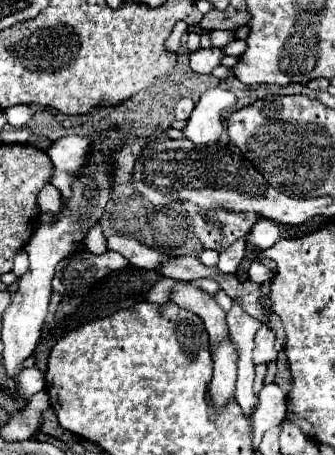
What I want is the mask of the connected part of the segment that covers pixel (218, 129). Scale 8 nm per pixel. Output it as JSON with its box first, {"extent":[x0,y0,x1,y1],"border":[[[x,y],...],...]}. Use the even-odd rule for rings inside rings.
{"extent":[183,87,237,145],"border":[[[221,87],[207,89],[197,101],[183,135],[197,145],[217,141],[223,133],[223,117],[233,109],[235,103],[237,97],[231,91]]]}

